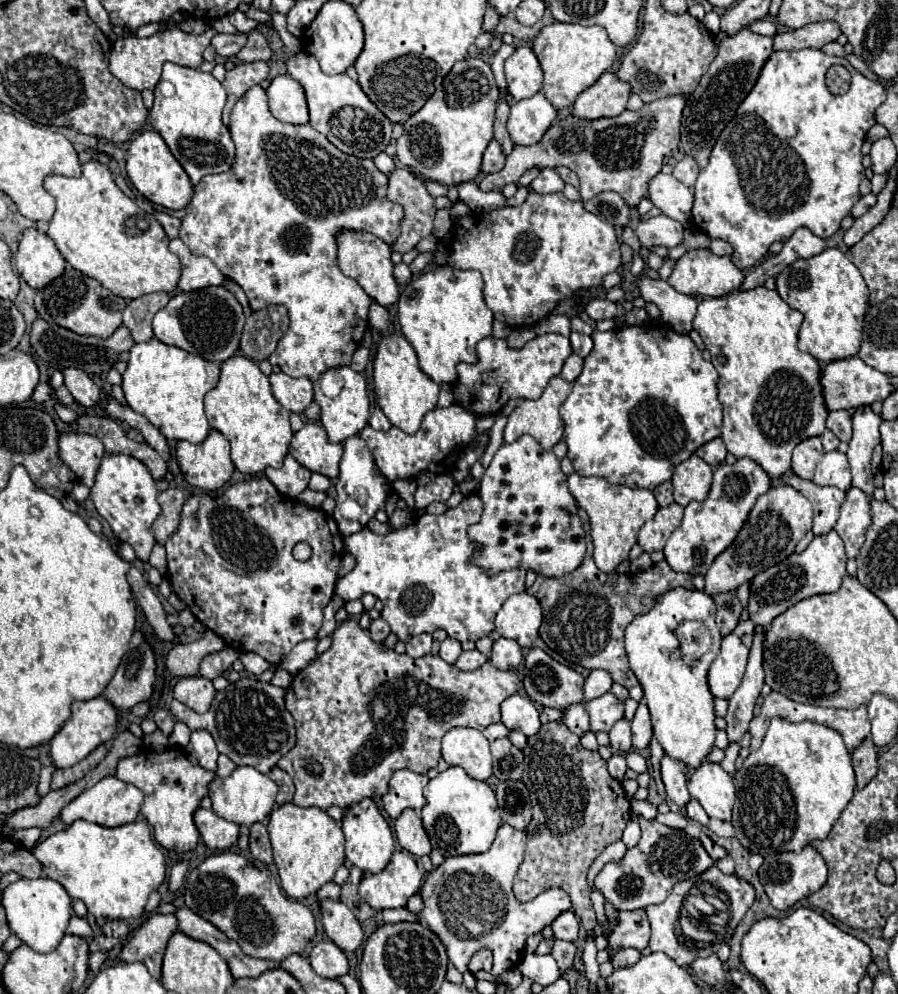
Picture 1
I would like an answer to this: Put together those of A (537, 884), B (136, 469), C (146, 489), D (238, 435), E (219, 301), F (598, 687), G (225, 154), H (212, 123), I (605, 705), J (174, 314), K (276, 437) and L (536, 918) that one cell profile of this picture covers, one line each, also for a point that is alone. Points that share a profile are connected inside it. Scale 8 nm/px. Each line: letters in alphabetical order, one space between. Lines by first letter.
A
B C
D K
E J
F
G H
I
L

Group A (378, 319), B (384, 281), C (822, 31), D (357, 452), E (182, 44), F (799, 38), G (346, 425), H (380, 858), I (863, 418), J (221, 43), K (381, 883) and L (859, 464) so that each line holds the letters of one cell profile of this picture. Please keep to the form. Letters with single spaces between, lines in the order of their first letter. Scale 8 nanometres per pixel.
A
B
C F
D
E
G
H
I L
J
K

